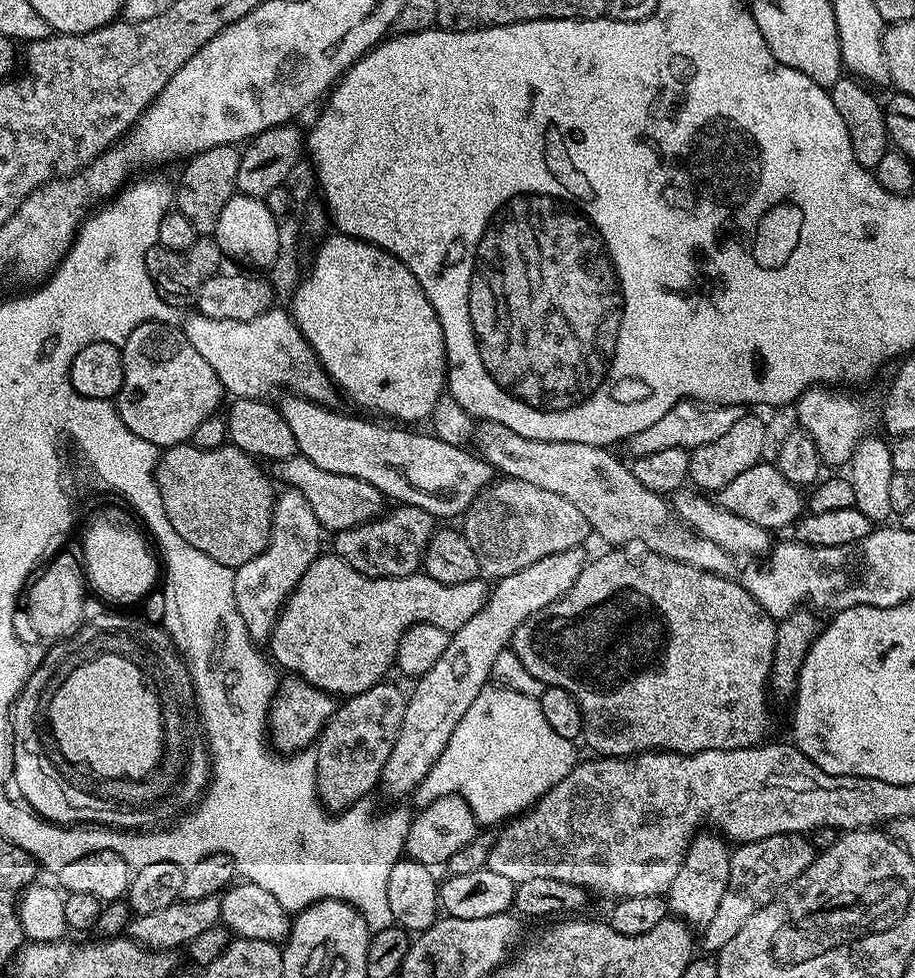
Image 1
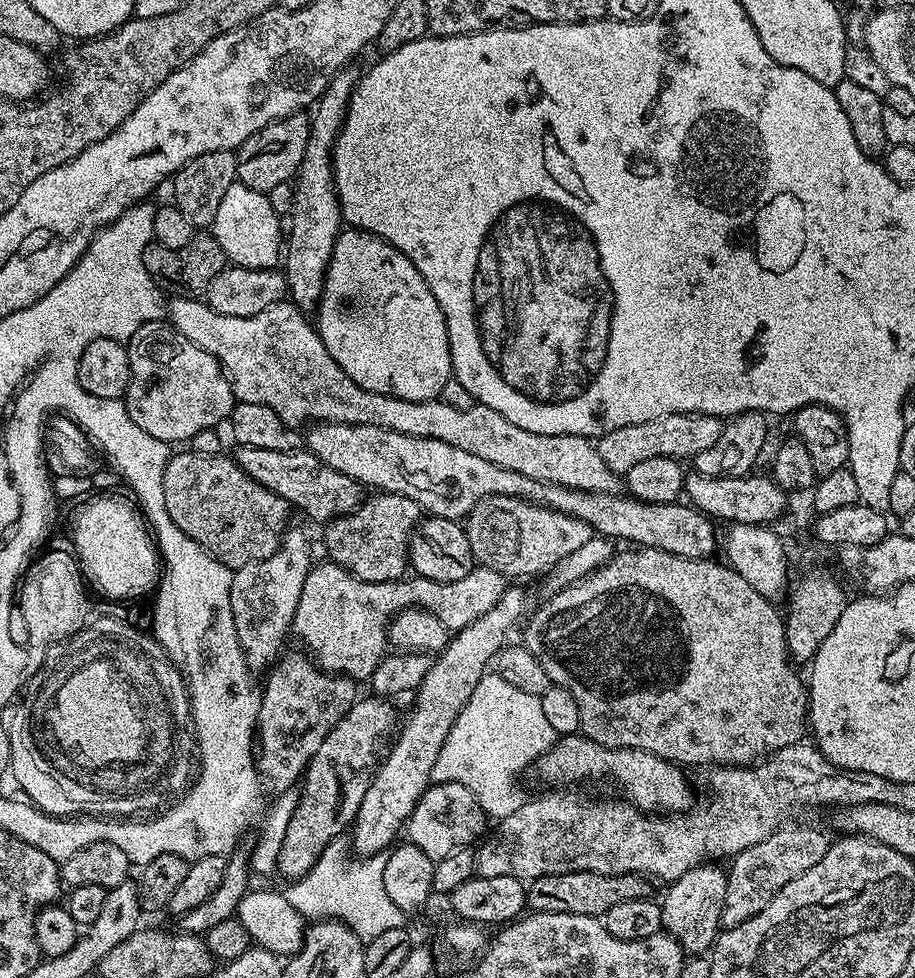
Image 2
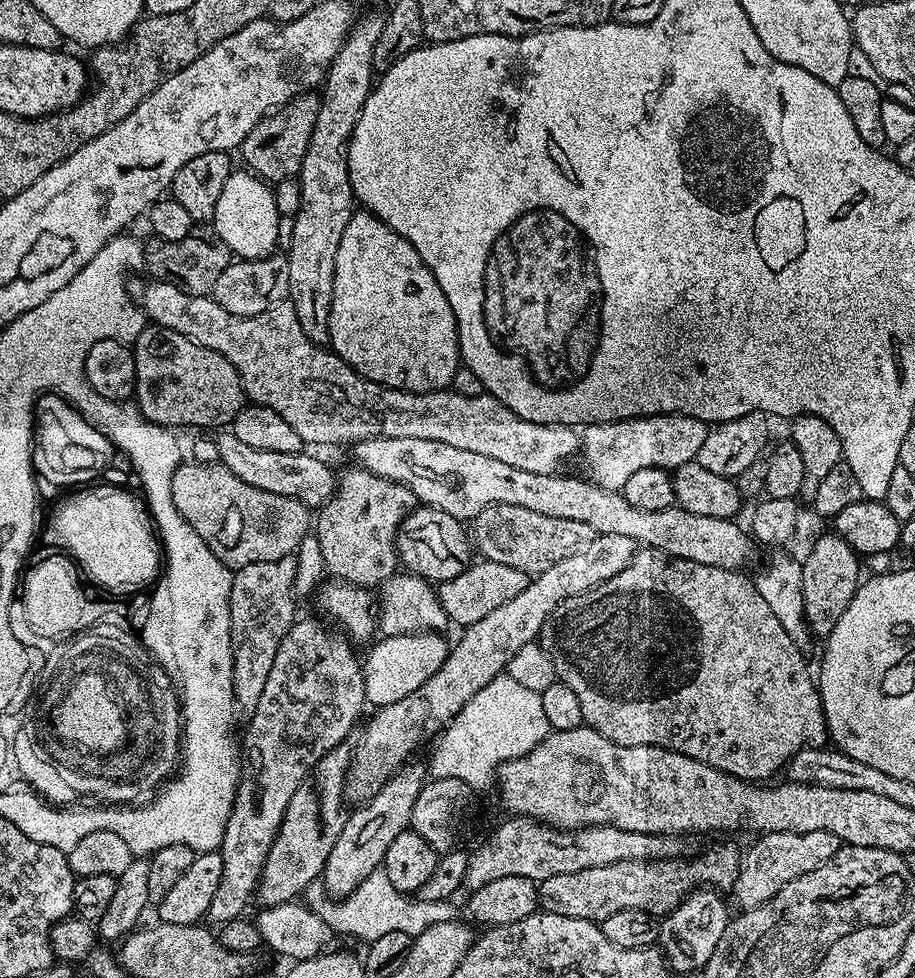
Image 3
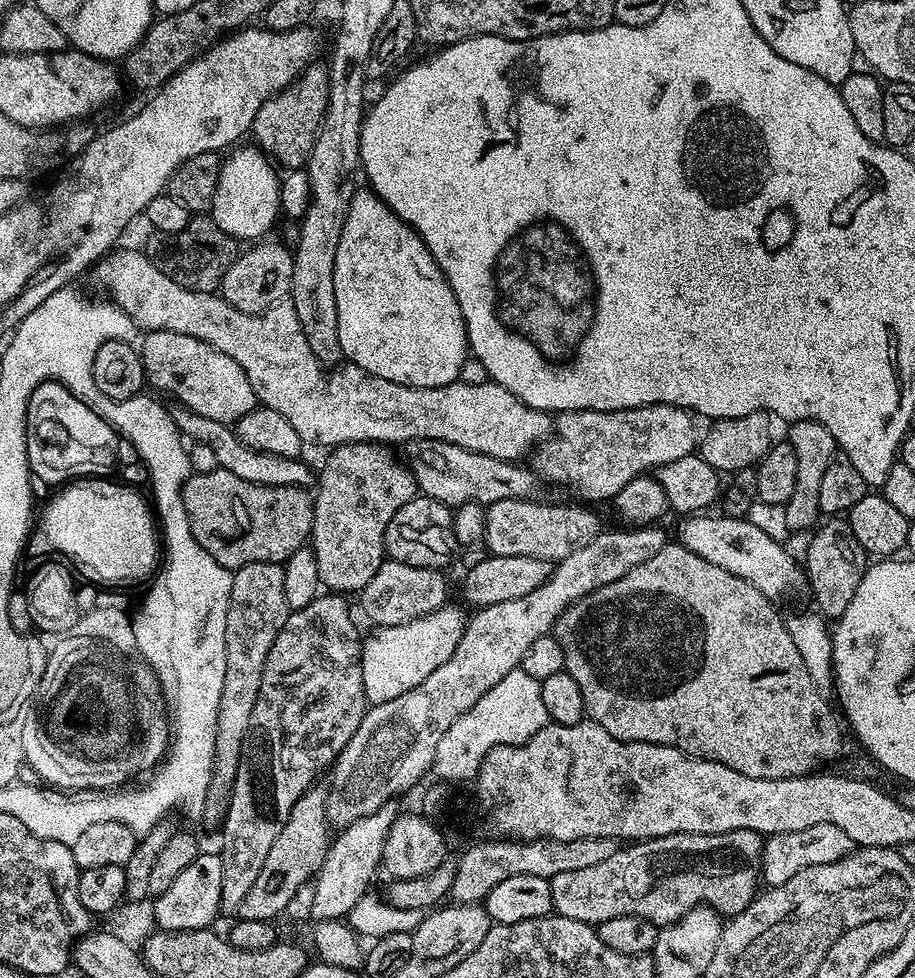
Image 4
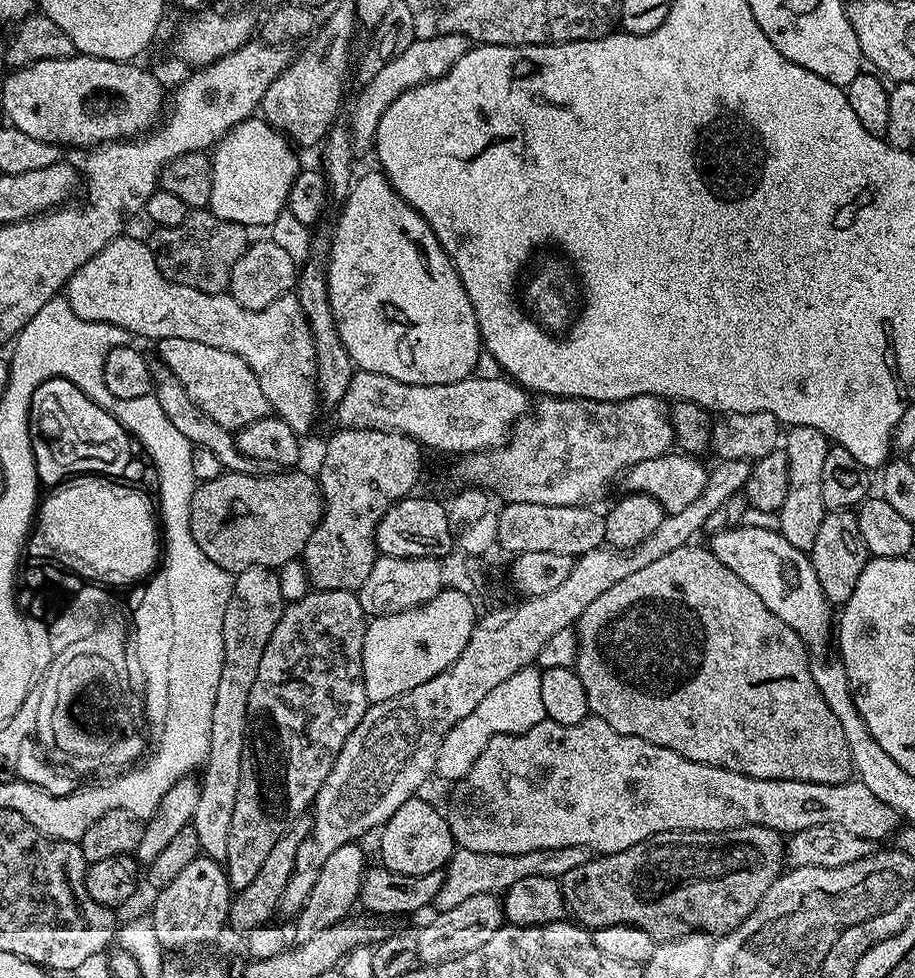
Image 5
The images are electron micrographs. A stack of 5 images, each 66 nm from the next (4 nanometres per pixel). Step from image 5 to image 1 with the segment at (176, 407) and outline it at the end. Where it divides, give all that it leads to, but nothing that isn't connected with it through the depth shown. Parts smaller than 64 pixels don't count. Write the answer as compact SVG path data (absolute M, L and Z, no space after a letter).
M299 454L275 461L274 468L275 479L279 483L281 480L281 485L298 490L298 494L310 502L314 518L318 518L325 533L345 532L375 520L385 511L386 497L374 486L370 486L370 482L362 482L362 478L350 478L350 474L330 474L330 470L321 470L319 466L314 466L314 462L310 462L310 458Z

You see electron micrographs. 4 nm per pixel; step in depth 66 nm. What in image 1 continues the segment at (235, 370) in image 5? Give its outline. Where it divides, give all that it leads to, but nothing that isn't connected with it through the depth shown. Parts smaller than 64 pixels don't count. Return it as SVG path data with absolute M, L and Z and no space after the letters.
M146 320L132 330L130 338L122 345L122 386L114 398L116 413L122 418L126 430L134 430L138 438L146 438L157 450L173 448L175 444L191 441L194 430L206 422L206 418L221 411L220 399L226 393L214 374L214 366L206 363L206 358L190 346L179 327L171 328L168 322Z

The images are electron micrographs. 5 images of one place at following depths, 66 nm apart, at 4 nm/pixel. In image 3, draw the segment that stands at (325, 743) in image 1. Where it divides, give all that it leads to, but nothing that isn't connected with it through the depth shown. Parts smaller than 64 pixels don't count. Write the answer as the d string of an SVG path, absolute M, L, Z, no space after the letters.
M348 742L334 746L334 750L312 767L302 786L294 790L294 798L290 798L286 806L286 814L262 866L262 878L254 897L260 908L293 903L307 893L311 884L321 879L326 858L330 858L330 850L334 850L334 842L338 842L346 819L344 783L352 761L352 749L353 745Z

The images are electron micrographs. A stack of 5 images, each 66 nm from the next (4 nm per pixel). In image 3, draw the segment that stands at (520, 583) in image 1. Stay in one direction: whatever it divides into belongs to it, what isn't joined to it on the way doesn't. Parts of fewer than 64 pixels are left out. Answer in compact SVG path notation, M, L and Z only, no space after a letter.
M409 762L399 768L395 776L391 776L374 794L374 798L363 801L357 812L347 813L342 834L338 834L338 842L334 842L334 850L330 850L330 858L326 858L326 866L322 873L325 893L332 898L343 898L358 888L369 874L377 871L384 863L386 850L390 850L390 842L398 838L398 834L409 831L412 823L414 802L418 802L418 794L426 783L426 768L417 762Z

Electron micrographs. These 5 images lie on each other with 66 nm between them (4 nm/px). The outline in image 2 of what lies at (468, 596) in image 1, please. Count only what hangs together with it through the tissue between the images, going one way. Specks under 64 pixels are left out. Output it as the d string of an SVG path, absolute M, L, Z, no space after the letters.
M317 563L306 574L306 586L302 586L302 598L298 598L298 610L294 610L291 635L297 636L305 644L303 647L325 672L348 676L357 682L371 681L374 670L386 655L388 624L403 608L425 608L434 614L434 618L438 618L438 622L442 622L442 626L448 628L449 633L455 634L470 626L470 622L478 622L486 610L496 606L506 587L506 577L502 573L483 566L472 568L470 574L466 574L466 578L458 578L458 582L434 582L415 574L390 582L366 582L342 566L323 563Z

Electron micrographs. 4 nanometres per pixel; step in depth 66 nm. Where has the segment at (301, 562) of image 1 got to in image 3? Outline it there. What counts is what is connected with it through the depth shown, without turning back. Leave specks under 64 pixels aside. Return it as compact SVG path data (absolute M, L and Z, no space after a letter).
M295 555L286 558L278 558L274 562L262 562L261 564L251 564L245 568L235 569L230 586L230 642L232 643L232 669L234 670L234 698L236 699L236 710L241 717L247 718L254 714L258 706L258 698L262 698L262 690L266 686L266 677L270 675L270 666L274 666L274 654L278 654L278 642L290 630L290 626L296 623L298 613L296 613L296 596L292 591L296 588L296 559Z

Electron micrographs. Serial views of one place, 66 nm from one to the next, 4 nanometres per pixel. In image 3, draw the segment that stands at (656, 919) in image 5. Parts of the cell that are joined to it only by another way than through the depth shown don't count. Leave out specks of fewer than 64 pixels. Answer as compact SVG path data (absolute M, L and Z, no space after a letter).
M712 844L705 852L684 859L623 860L606 866L590 866L590 870L574 870L574 874L554 874L554 878L539 881L539 907L550 914L597 922L610 918L617 910L646 910L654 917L663 918L688 895L703 887L735 889L741 849L732 844Z

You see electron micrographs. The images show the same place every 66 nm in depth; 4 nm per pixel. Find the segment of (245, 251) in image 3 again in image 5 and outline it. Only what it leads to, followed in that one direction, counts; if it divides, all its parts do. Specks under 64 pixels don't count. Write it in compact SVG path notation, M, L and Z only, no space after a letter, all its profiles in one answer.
M251 116L232 127L212 152L213 189L209 211L247 228L274 223L285 211L290 187L302 167L295 147L263 117Z

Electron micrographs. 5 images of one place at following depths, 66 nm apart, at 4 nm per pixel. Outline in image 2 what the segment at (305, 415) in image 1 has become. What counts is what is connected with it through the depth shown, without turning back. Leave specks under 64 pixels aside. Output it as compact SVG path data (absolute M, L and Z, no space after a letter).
M313 423L306 432L307 451L334 466L342 474L354 478L362 486L382 492L402 494L414 502L425 513L441 516L447 520L463 521L478 502L487 496L509 496L519 500L529 500L531 504L541 504L543 508L553 508L567 516L578 518L591 526L593 533L617 541L629 540L629 545L657 548L663 552L673 552L686 558L703 560L711 557L718 548L717 525L703 512L698 511L687 502L674 504L643 504L642 501L626 494L615 492L587 492L577 488L558 486L550 482L542 482L538 478L526 478L526 474L518 474L518 470L506 470L506 466L494 466L494 462L486 462L486 458L478 458L478 454L470 454L470 450L462 450L458 446L450 446L450 442L442 442L434 438L418 438L398 434L394 430L386 430L378 426L358 426L357 424L321 424Z

